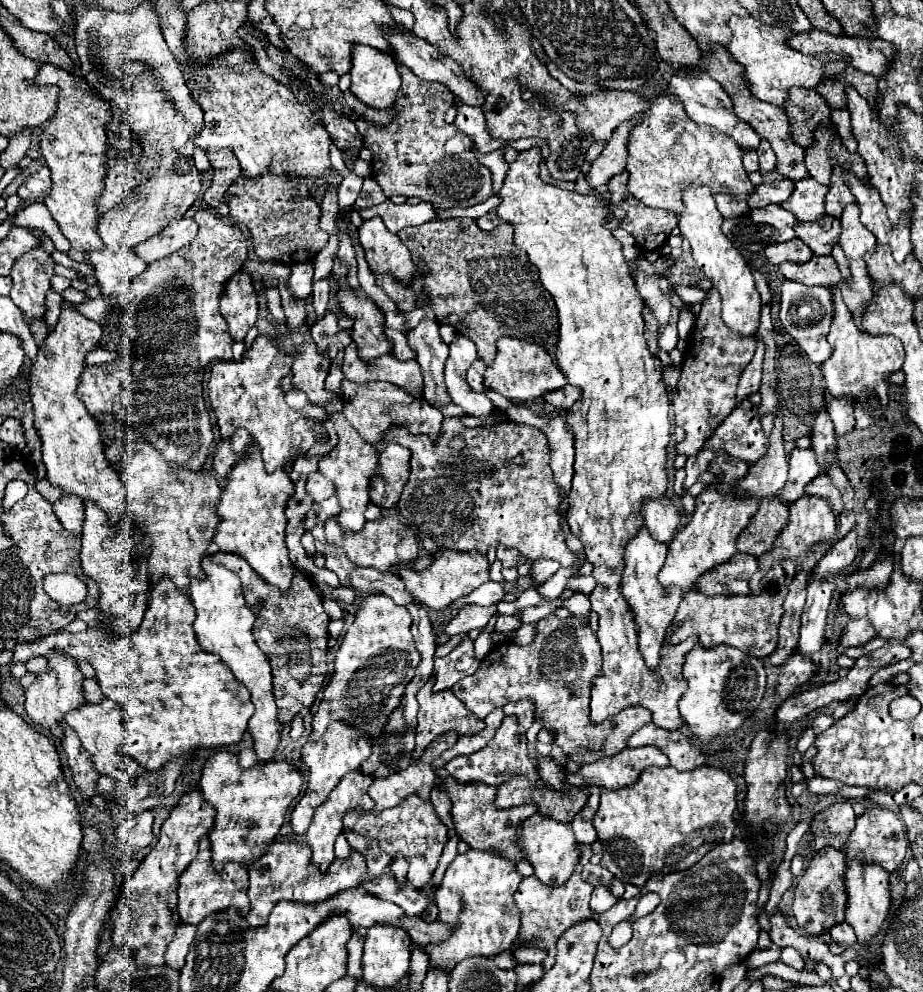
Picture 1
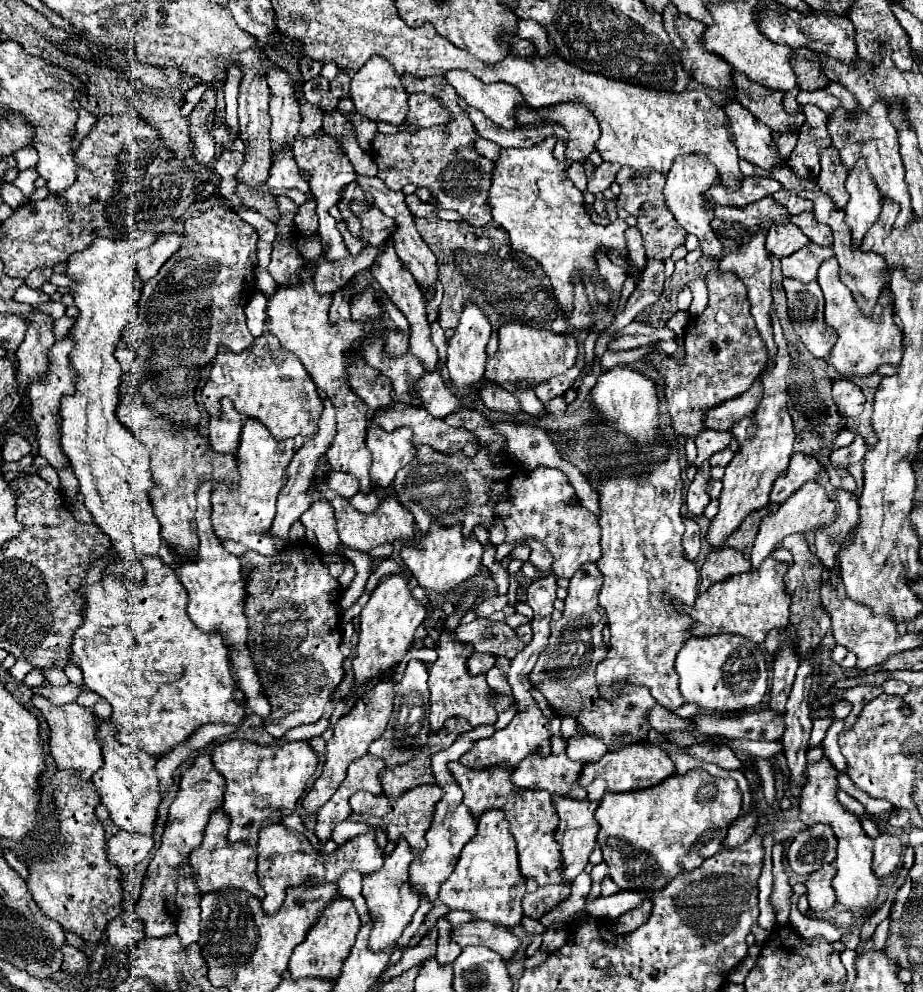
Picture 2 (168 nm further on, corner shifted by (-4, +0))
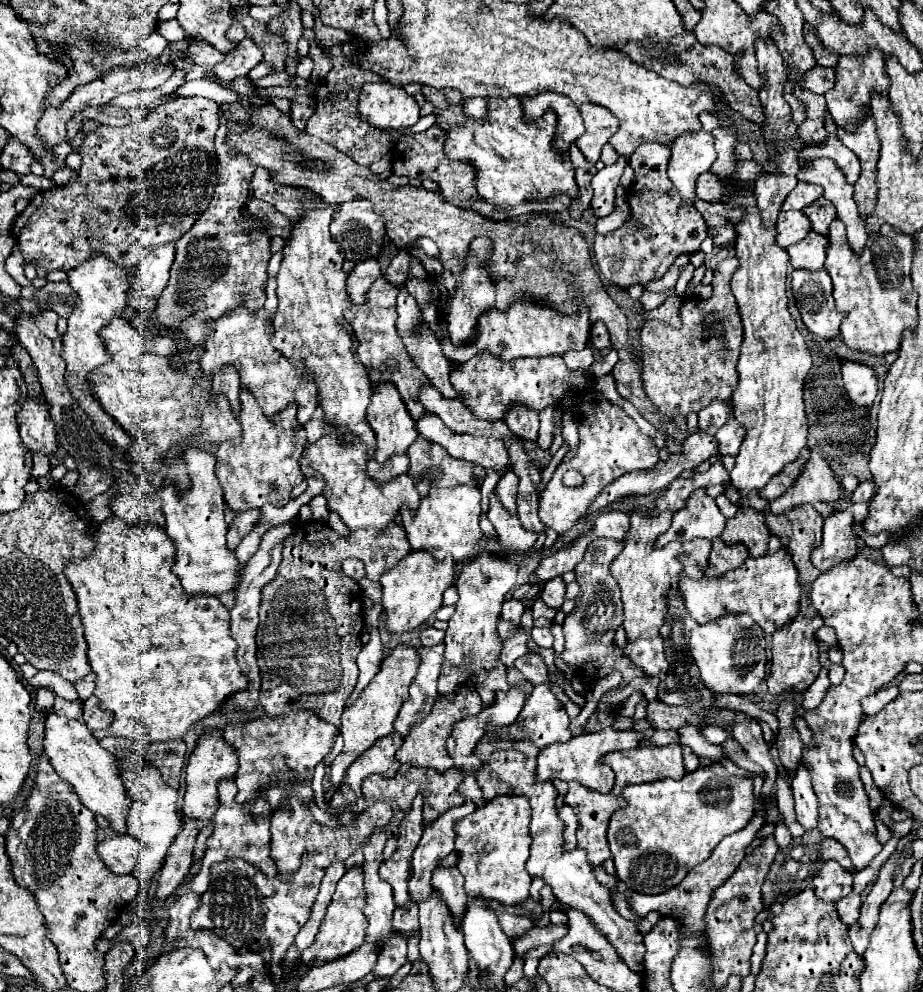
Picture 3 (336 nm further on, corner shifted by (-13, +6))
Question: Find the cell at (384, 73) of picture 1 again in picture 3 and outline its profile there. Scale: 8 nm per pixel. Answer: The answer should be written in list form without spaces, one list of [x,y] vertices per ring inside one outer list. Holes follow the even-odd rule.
[[[366,82],[360,90],[358,112],[374,128],[414,126],[420,118],[414,96],[392,82]]]

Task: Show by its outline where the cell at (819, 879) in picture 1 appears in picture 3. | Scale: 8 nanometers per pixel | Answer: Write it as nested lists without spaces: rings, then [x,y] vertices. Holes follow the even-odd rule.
[[[826,862],[812,880],[814,892],[824,902],[838,902],[852,892],[852,874],[838,862]]]

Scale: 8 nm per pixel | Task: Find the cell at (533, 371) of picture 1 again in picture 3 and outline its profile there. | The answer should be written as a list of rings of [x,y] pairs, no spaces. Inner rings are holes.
[[[518,300],[508,308],[506,312],[492,310],[484,316],[480,316],[478,322],[478,334],[474,344],[456,348],[450,341],[448,333],[448,322],[443,316],[439,321],[442,334],[442,352],[448,360],[458,360],[466,362],[472,356],[478,356],[482,352],[492,354],[500,362],[510,362],[520,356],[562,356],[568,350],[582,350],[584,344],[588,344],[588,334],[590,334],[590,322],[588,322],[588,312],[584,312],[584,304],[578,308],[578,316],[564,316],[554,310],[540,308],[536,304],[530,304],[528,300]]]

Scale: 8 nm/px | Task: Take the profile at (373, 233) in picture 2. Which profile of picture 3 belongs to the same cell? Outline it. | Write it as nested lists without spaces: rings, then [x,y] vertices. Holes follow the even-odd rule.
[[[352,200],[340,204],[330,232],[340,244],[346,260],[360,262],[374,258],[384,246],[386,220],[374,212],[368,200]]]

